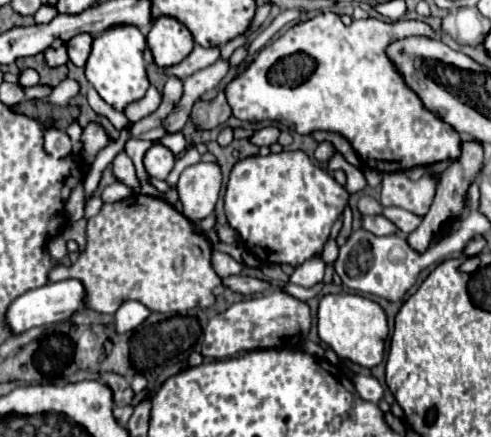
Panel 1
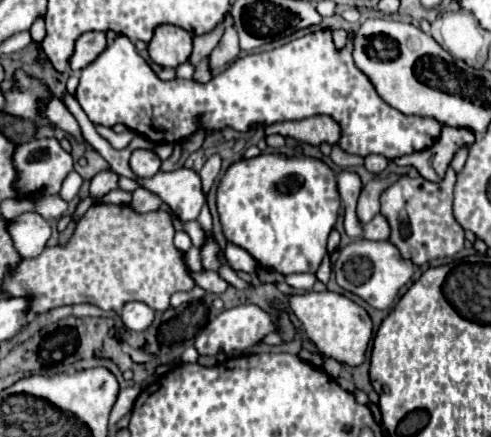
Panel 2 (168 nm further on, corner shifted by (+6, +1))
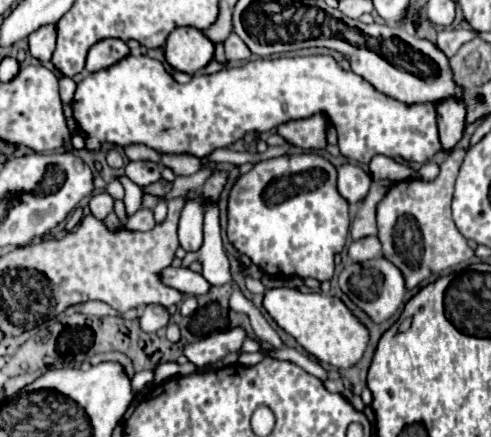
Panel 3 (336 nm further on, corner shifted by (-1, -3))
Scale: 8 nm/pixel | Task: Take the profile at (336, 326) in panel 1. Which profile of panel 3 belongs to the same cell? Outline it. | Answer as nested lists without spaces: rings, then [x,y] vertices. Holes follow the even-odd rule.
[[[272,288],[264,294],[264,308],[268,314],[292,334],[312,356],[316,356],[322,364],[330,364],[336,368],[350,368],[354,366],[370,340],[368,328],[352,314],[352,310],[340,300],[330,294],[320,292],[300,292],[294,288]]]

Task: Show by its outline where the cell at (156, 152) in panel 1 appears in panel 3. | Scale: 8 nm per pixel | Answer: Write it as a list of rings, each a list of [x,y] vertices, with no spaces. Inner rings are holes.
[[[136,160],[136,162],[128,162],[126,164],[126,176],[136,182],[140,188],[158,182],[162,178],[160,174],[160,166],[156,162],[150,160]]]

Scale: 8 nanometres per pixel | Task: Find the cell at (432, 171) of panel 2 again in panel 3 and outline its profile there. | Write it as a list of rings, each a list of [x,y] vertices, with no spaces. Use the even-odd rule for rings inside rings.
[[[448,98],[436,106],[438,112],[438,128],[442,150],[450,152],[462,138],[466,128],[466,106],[460,100]]]

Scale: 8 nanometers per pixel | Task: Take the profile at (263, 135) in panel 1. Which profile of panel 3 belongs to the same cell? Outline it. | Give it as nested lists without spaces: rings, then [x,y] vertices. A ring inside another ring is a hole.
[[[322,114],[304,118],[304,120],[292,120],[278,126],[278,134],[288,144],[304,150],[324,150],[326,132],[328,132],[328,118]]]

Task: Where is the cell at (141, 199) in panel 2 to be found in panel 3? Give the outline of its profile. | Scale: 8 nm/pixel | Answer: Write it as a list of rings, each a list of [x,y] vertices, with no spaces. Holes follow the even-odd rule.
[[[138,210],[134,216],[128,218],[126,222],[126,228],[128,230],[138,230],[138,232],[146,232],[146,230],[152,230],[154,228],[154,214],[150,210]]]

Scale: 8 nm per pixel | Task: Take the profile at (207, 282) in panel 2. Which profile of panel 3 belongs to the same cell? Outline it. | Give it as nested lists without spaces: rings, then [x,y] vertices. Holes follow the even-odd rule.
[[[170,266],[162,272],[162,282],[188,296],[200,296],[212,288],[212,284],[208,284],[208,280],[204,280],[202,274],[192,272],[190,268],[172,268]]]

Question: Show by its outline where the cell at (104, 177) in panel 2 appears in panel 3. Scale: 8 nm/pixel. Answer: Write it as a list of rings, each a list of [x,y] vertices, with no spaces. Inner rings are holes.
[[[108,192],[92,194],[88,206],[90,206],[90,212],[92,212],[96,218],[104,220],[110,212],[114,212],[114,198],[112,198]]]

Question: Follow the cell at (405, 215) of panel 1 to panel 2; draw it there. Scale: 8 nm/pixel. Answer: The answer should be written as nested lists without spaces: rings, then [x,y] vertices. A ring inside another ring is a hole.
[[[377,214],[369,224],[363,226],[363,238],[365,240],[375,240],[375,242],[387,240],[389,238],[389,224],[387,224],[387,220],[381,214]]]

